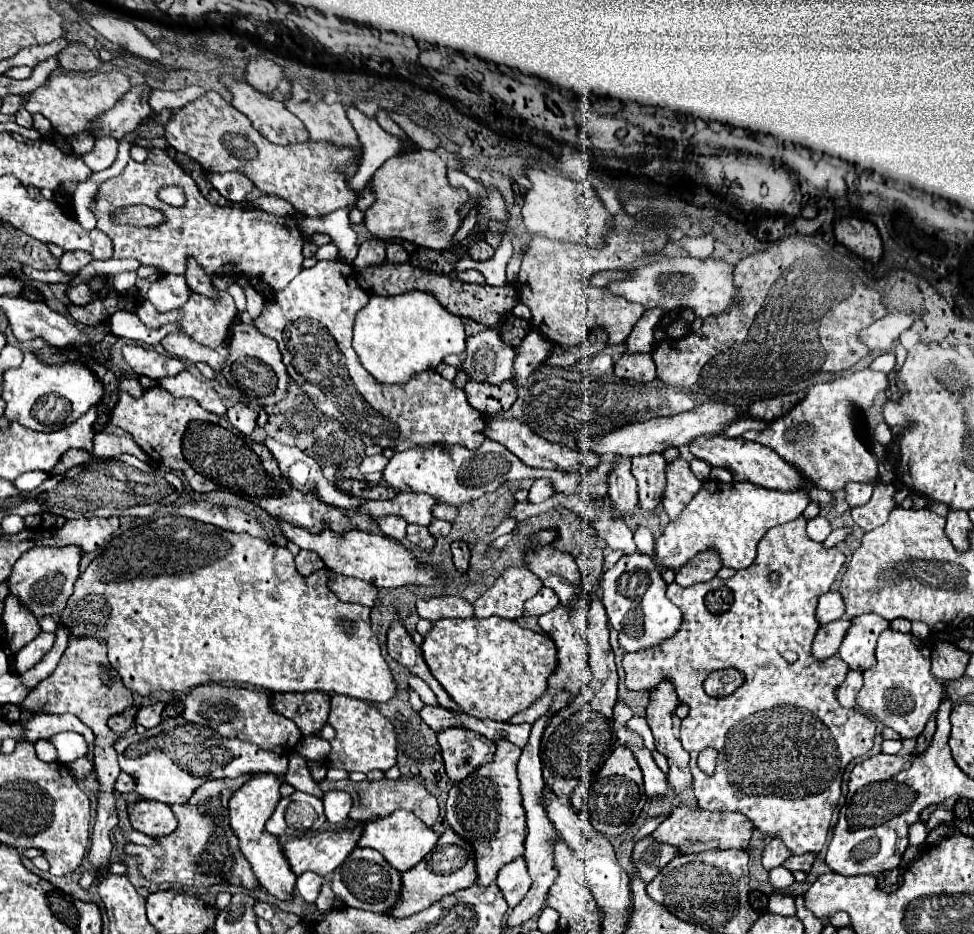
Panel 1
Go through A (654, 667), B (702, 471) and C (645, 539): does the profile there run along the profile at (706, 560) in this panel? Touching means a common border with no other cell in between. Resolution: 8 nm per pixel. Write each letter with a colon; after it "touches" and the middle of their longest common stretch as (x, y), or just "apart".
A: touches (693, 584)
B: apart
C: apart

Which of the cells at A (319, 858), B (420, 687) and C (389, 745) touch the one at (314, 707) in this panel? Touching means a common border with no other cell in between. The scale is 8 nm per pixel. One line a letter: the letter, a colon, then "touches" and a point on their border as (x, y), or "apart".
A: apart
B: apart
C: touches (329, 708)

